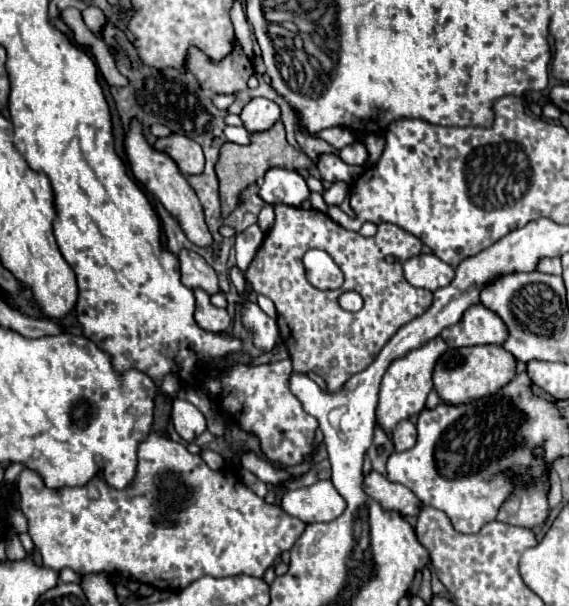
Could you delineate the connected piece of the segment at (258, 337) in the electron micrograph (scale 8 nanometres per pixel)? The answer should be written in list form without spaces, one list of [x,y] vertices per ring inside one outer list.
[[[246,302],[244,304],[242,322],[244,322],[246,328],[250,328],[254,332],[254,344],[262,352],[272,350],[280,342],[280,332],[278,332],[276,320],[270,318],[268,314],[264,314],[258,308],[258,304],[254,304],[254,302]]]

